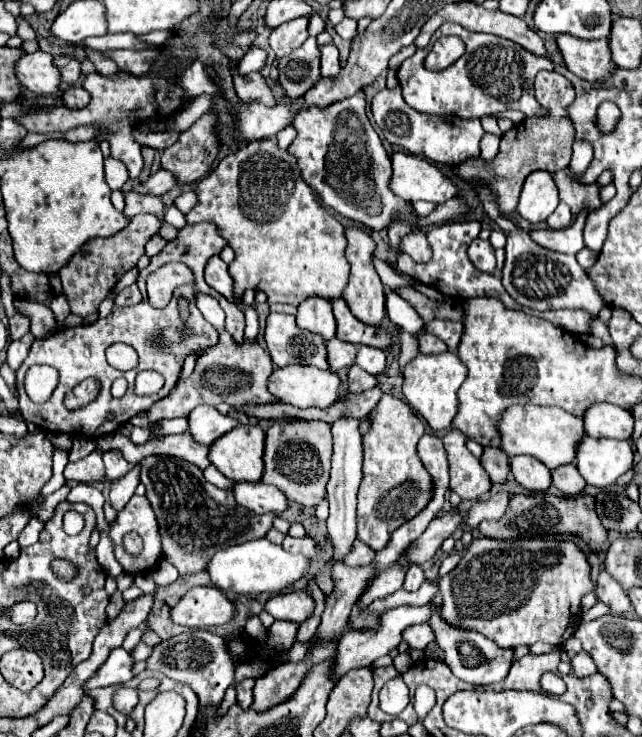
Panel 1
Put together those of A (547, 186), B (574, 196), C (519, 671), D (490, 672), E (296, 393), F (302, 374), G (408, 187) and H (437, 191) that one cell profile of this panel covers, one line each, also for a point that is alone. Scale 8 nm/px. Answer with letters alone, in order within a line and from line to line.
A
B
C
D
E F
G H

